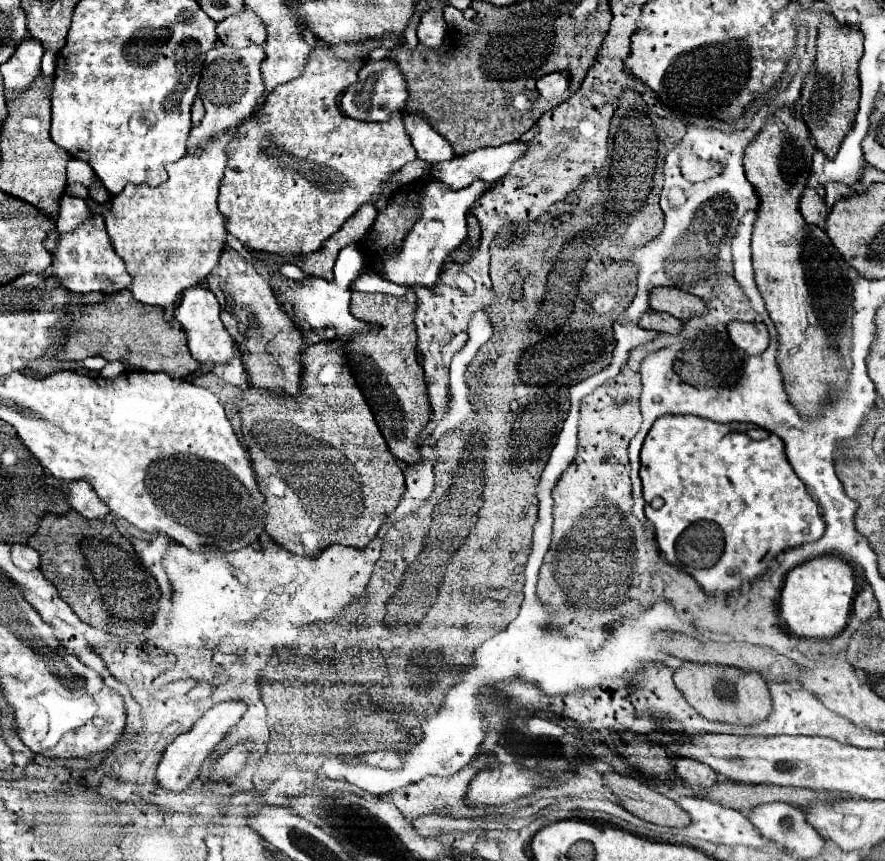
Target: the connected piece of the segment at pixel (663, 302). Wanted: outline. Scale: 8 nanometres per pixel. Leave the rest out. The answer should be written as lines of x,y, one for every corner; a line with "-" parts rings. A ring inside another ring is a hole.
676,288
652,290
650,308
656,312
666,312
678,320
690,320
692,316
702,316
708,312
702,298

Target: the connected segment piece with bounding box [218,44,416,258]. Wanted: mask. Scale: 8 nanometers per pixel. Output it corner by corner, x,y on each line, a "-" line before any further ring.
336,44
336,46
318,46
310,52
310,58
306,62
306,68
302,72
302,76
290,80
288,84
278,86
266,100
266,104
262,106
262,112
258,114
258,120
248,120
246,124
242,124
238,128
240,138
234,140
228,146
228,168
220,186
220,196
218,196
218,210
226,216
226,230
238,238
242,244
250,246
252,250
258,252
268,252
268,254
276,254
276,256
304,256
304,254
312,254
316,250
322,248
324,240
328,240
334,232
338,232
342,228
342,224
366,202
370,202
372,196
382,196
382,198
390,198
390,194
382,192
382,184
390,178
392,172
398,172
404,164
416,160
416,150
404,130
404,122
402,122
402,114
392,114
392,118
388,122
356,122
350,116
344,116
338,108
338,94
342,94
350,84
354,84
354,80
358,78
358,70
364,66
368,58
366,46
364,44

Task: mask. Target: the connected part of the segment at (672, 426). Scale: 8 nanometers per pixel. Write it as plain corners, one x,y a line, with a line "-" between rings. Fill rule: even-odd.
662,416
654,422
644,440
640,454
640,480
646,502
644,514
654,526
656,542
664,558
686,574
692,574
696,566
702,566
702,550
716,552
716,558
720,558
722,542
728,540
728,548
740,548
740,572
744,572
744,582
754,582
770,568
770,562
780,552
816,542
824,534
820,508
792,472
792,466
784,456
782,440
778,440
776,434
754,440
748,434
754,428
754,424
744,422
716,424
698,416
-
656,496
664,500
660,510
650,506

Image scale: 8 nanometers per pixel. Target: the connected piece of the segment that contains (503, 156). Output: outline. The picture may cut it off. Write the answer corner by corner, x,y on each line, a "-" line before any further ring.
510,142
496,148
482,148
464,156
456,156
448,162
432,166
432,176
454,190
466,188
474,180
494,184
508,174
512,164
520,160
528,150
526,142

